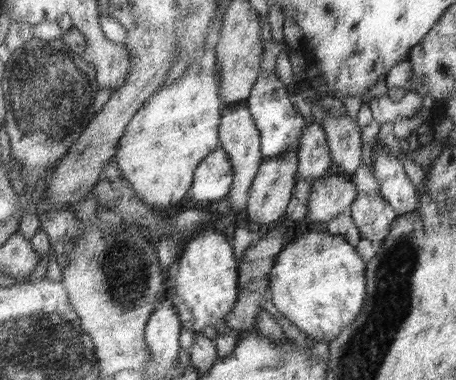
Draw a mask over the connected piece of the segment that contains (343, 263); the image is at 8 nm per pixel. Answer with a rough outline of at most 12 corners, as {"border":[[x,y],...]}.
{"border":[[308,232],[270,272],[274,305],[311,340],[350,326],[367,263],[344,235]]}

